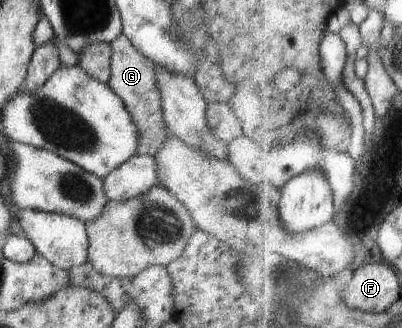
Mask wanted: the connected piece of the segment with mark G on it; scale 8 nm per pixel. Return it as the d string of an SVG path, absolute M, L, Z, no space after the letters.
M120 34L114 41L111 41L110 47L112 48L112 55L108 87L122 99L130 117L134 119L134 125L136 125L136 131L138 131L136 156L149 155L154 157L162 149L162 143L170 134L163 120L162 99L160 99L160 93L158 93L158 85L156 85L156 69L154 69L152 61L144 57L142 52L138 51L124 37L124 34Z

